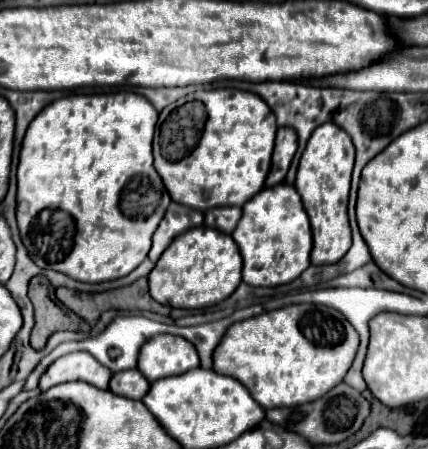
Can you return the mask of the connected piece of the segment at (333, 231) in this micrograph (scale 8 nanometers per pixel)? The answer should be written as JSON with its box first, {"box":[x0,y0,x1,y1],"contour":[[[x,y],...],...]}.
{"box":[294,123,356,265],"contour":[[[326,123],[312,131],[308,145],[300,157],[294,187],[302,197],[304,209],[312,225],[312,241],[314,241],[312,265],[336,263],[350,249],[352,237],[350,237],[346,207],[348,207],[348,191],[350,191],[354,155],[356,155],[356,149],[354,149],[350,135],[342,127],[334,123]]]}

